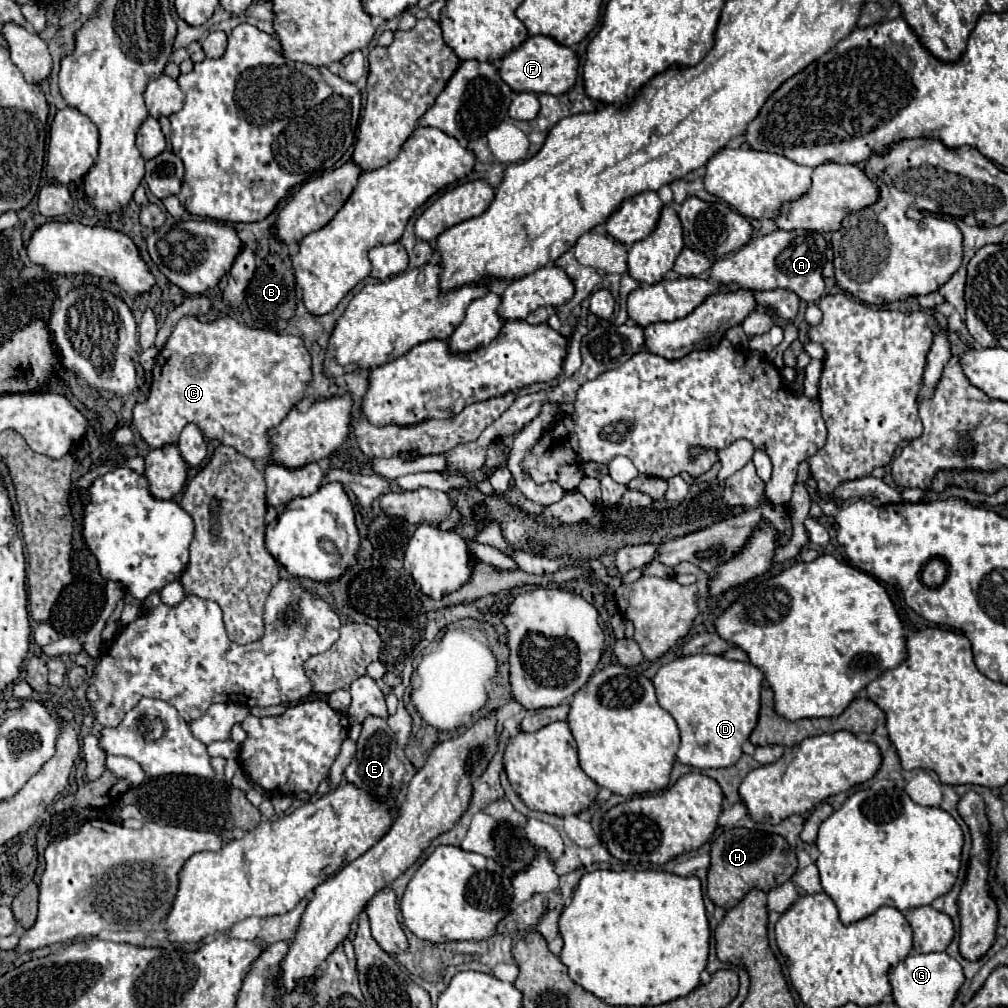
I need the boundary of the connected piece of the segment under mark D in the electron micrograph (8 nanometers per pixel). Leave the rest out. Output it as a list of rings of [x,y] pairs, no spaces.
[[[714,654],[676,658],[654,676],[658,704],[672,714],[680,730],[678,762],[700,770],[726,768],[740,760],[742,744],[758,720],[762,672],[750,662],[734,662]]]

